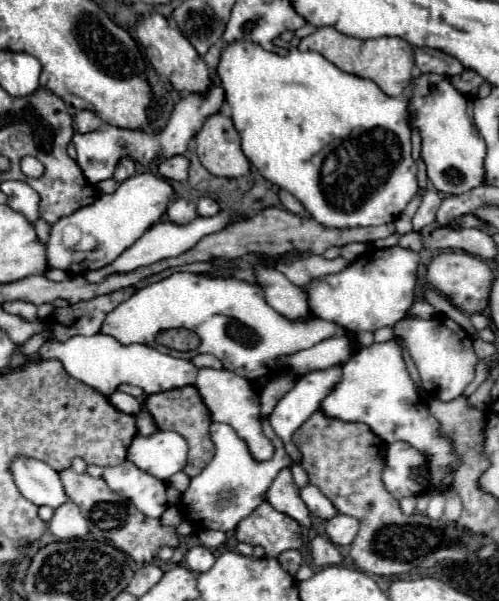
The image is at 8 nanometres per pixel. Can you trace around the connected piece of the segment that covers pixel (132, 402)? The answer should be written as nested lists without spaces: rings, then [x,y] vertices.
[[[115,391],[109,397],[109,401],[111,401],[111,405],[115,405],[115,409],[119,409],[123,413],[137,415],[141,411],[141,403],[133,395],[127,395],[127,393],[121,393],[121,391]]]

